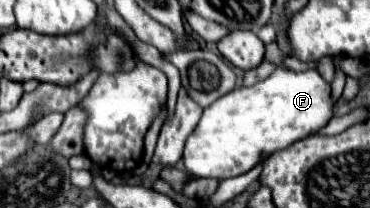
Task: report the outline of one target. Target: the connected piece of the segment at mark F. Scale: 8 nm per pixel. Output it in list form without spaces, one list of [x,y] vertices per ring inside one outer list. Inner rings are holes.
[[[277,67],[265,81],[253,87],[237,87],[203,111],[199,125],[185,143],[185,169],[193,177],[229,179],[243,175],[275,151],[323,129],[333,117],[333,107],[331,85],[315,69],[295,73]]]

